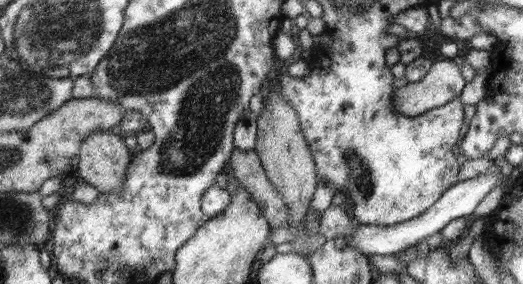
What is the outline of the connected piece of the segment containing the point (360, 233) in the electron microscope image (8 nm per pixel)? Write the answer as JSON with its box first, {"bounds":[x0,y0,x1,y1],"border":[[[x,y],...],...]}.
{"bounds":[347,166,501,256],"border":[[[495,166],[495,168],[491,168],[491,170],[487,170],[487,172],[473,179],[458,181],[431,208],[421,213],[421,216],[415,220],[403,222],[395,226],[367,226],[356,224],[353,236],[348,239],[347,245],[355,250],[361,251],[365,256],[398,255],[400,252],[420,244],[427,237],[441,232],[451,221],[464,216],[472,217],[475,207],[489,195],[489,191],[497,185],[497,182],[501,183],[501,175],[501,168]]]}

